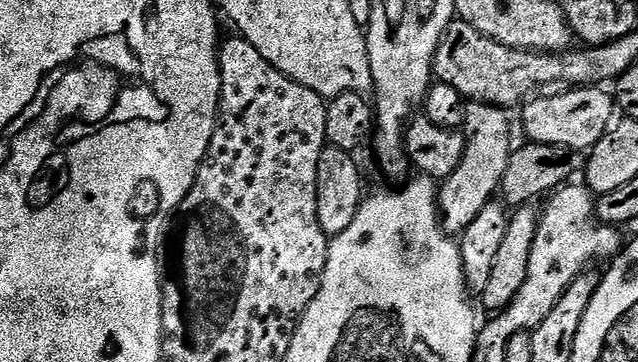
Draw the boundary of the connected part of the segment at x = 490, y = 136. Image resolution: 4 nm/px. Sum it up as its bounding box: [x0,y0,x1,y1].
[438,103,513,235]

